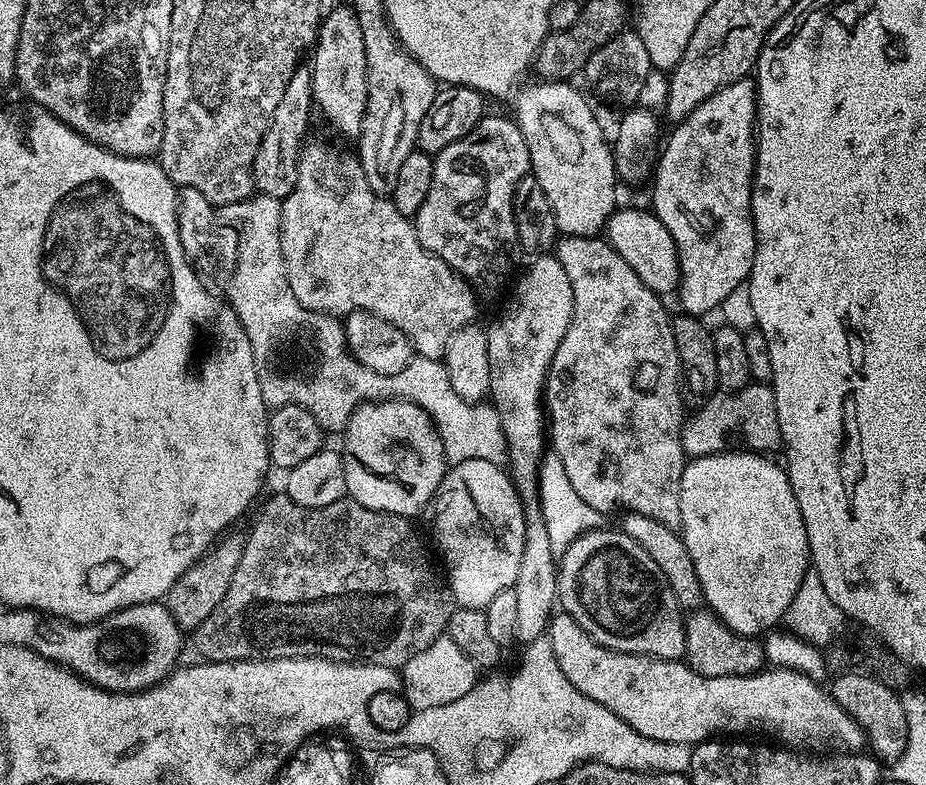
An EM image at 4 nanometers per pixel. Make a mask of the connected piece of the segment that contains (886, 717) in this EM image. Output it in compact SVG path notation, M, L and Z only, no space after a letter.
M854 670L839 673L833 680L834 686L830 688L833 699L863 729L869 749L872 748L871 753L883 763L895 763L902 756L908 737L905 711L902 710L899 693L893 688L886 687L880 680Z

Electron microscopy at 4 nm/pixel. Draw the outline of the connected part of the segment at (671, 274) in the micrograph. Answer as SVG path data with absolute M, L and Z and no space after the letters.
M617 207L606 225L606 239L613 250L620 255L622 262L642 278L650 291L657 294L675 293L680 286L680 259L670 238L670 230L662 226L656 213L651 210L643 212L640 208Z

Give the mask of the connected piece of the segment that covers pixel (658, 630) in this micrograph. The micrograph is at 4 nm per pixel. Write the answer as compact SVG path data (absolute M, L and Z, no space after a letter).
M597 526L570 542L558 560L556 599L563 615L574 618L578 628L586 630L596 644L612 652L652 656L656 660L680 660L684 655L684 618L676 595L668 588L658 566L654 566L654 558L650 558L650 554L646 554L646 550L625 532L607 532L603 526Z

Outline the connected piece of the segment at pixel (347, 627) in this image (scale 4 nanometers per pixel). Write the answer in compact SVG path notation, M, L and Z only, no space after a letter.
M280 494L280 496L272 496L264 504L264 509L260 512L260 517L252 524L252 529L247 529L246 539L244 542L244 549L242 550L242 558L238 562L238 566L234 570L234 574L230 578L230 586L226 586L226 594L222 594L222 602L218 602L218 606L214 606L214 610L210 610L210 618L206 618L206 622L202 622L191 633L192 644L196 647L197 657L203 658L205 661L213 664L221 664L222 662L230 662L231 660L281 660L282 658L299 658L302 656L324 656L327 653L327 648L333 644L336 647L334 653L335 659L340 662L363 662L366 664L375 664L381 670L400 670L404 664L410 662L416 654L421 654L422 650L445 635L448 619L452 616L454 611L454 596L446 587L445 581L436 577L436 572L432 569L432 564L428 561L428 556L424 553L424 544L420 541L418 533L412 529L413 521L407 516L399 516L398 514L390 514L389 512L379 512L378 510L370 510L366 506L362 506L358 501L345 498L338 502L330 502L330 506L322 506L321 508L311 508L310 506L298 506L298 502L294 502L288 495Z

